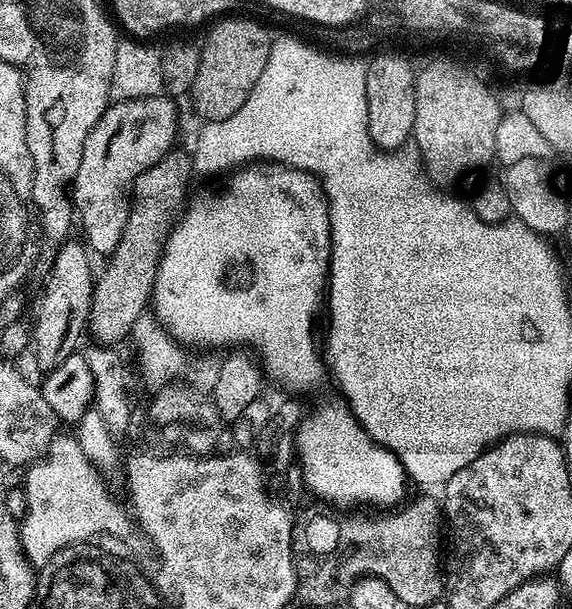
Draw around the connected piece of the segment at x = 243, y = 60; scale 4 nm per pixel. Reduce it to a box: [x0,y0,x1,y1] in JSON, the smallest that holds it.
[190,17,273,121]

